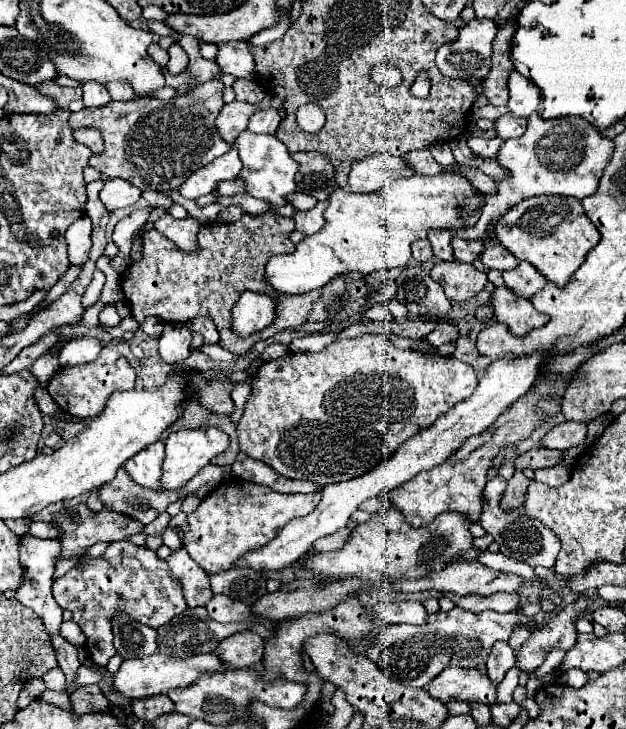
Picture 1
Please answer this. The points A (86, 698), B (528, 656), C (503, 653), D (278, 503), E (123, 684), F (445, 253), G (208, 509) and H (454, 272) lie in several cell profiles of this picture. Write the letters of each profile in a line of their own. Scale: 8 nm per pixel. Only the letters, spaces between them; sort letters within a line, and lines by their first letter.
A
B
C
D G
E
F
H

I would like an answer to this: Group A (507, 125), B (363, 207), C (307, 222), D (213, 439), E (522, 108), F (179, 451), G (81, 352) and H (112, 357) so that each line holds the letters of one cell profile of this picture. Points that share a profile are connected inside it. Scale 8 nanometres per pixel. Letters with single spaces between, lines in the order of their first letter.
A
B
C
D F
E
G
H

